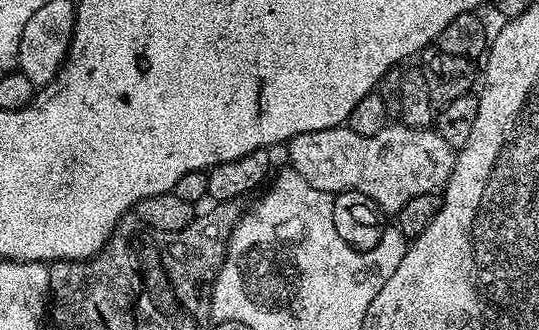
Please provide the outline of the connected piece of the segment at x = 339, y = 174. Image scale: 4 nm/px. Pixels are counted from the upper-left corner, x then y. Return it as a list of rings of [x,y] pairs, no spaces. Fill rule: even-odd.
[[[401,121],[391,122],[375,135],[361,135],[348,125],[300,133],[295,139],[290,140],[288,150],[290,150],[289,166],[297,175],[304,177],[308,185],[331,193],[359,191],[372,197],[372,201],[380,204],[387,213],[397,213],[400,209],[404,209],[404,205],[408,205],[412,197],[441,192],[454,171],[456,158],[455,148],[450,147],[448,141],[444,141],[444,137],[438,135],[437,130],[407,127]]]

